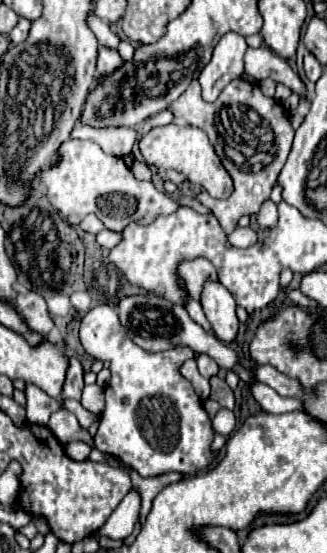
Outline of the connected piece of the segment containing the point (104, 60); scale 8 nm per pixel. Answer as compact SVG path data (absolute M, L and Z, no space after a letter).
M100 46L100 54L98 54L98 72L100 74L116 72L116 68L120 68L120 64L124 64L124 60L120 58L120 54L116 50Z

